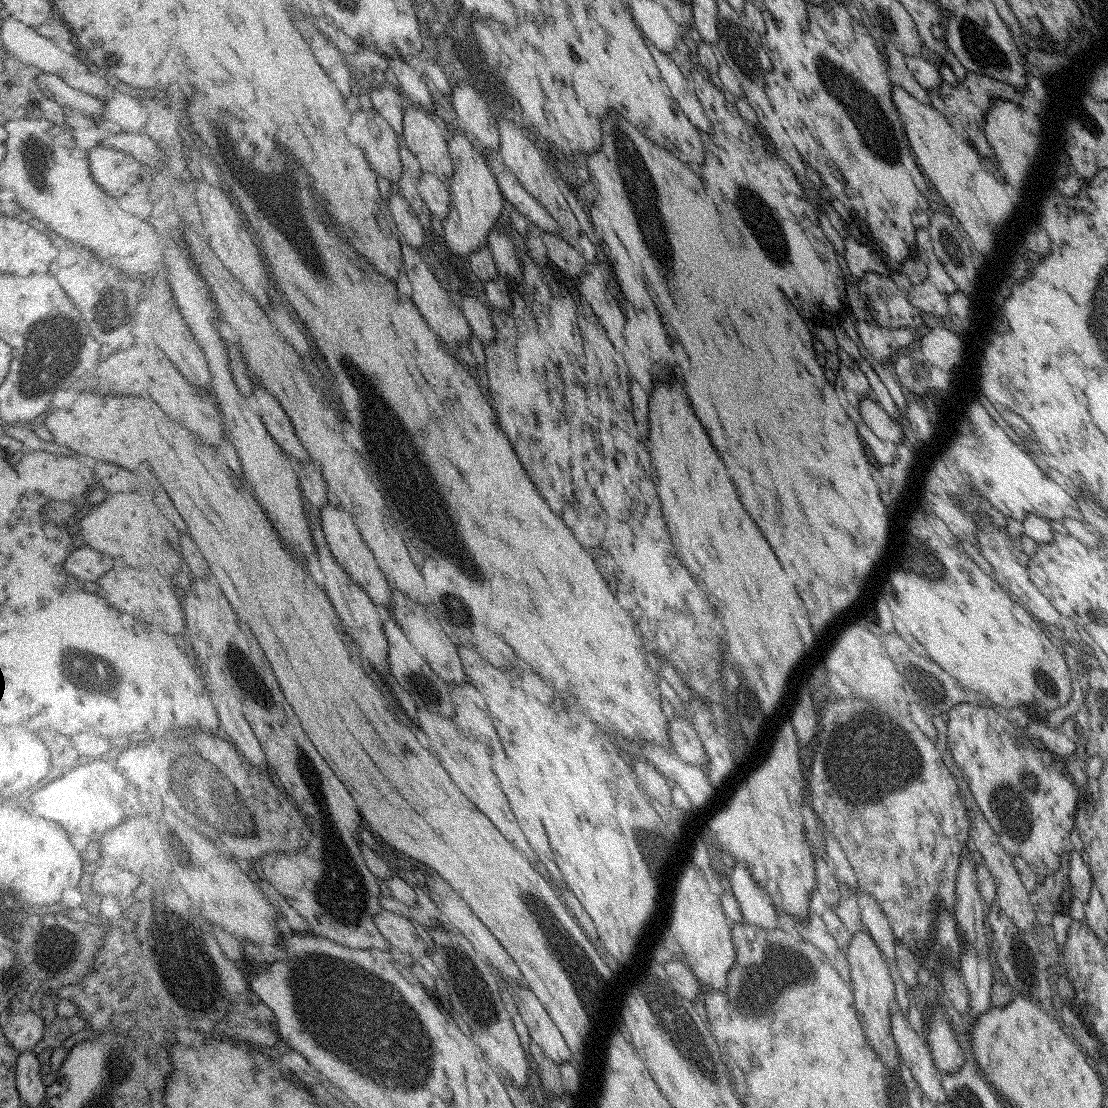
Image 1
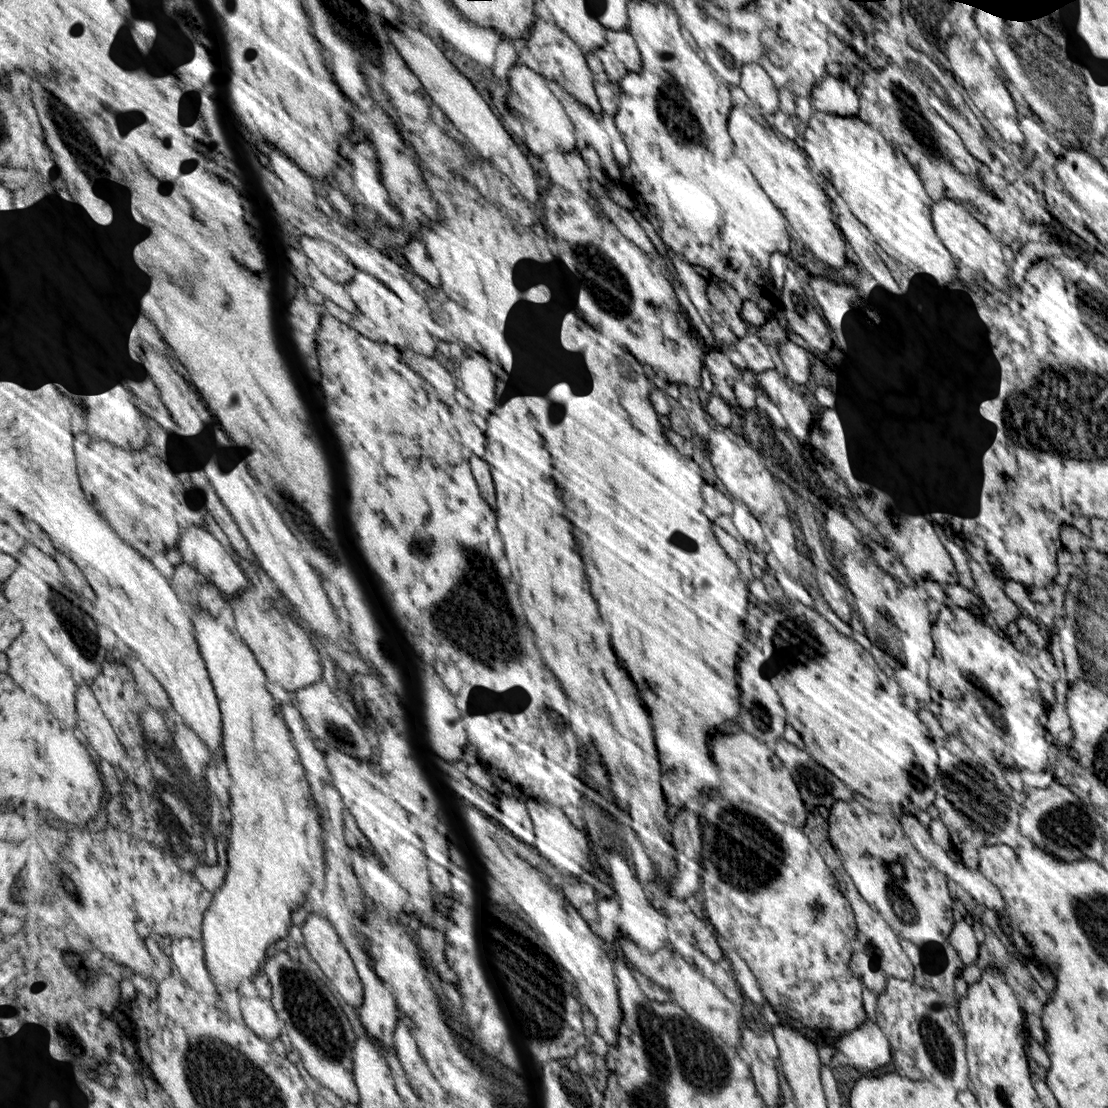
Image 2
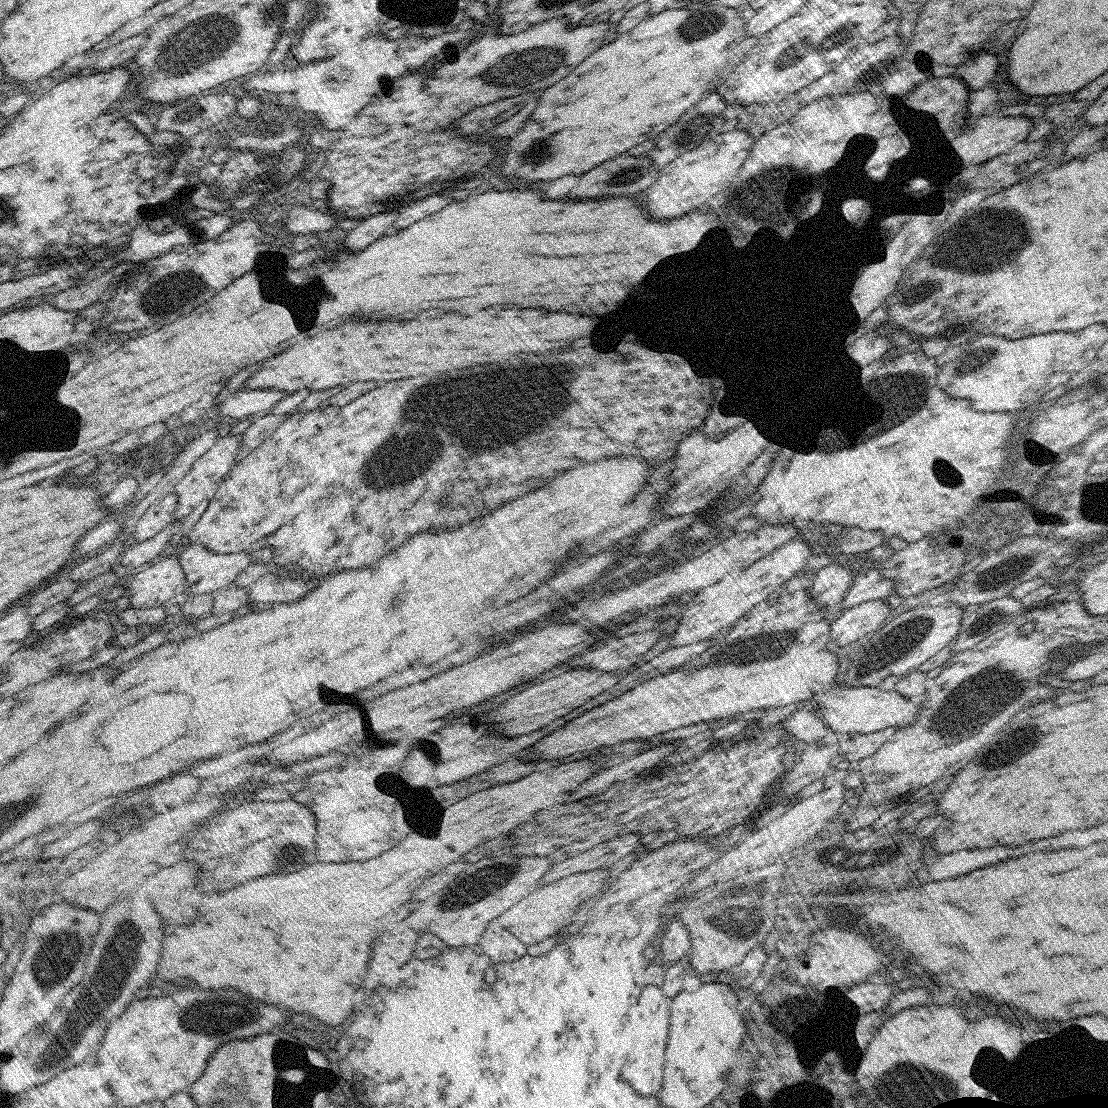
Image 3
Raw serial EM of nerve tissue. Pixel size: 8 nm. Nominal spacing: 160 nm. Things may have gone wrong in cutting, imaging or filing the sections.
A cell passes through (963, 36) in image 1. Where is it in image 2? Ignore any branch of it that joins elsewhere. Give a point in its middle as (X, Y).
(835, 97)

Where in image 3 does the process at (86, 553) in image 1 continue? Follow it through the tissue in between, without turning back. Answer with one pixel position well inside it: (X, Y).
(501, 947)

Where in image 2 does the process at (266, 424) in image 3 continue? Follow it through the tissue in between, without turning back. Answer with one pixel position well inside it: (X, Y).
(438, 374)

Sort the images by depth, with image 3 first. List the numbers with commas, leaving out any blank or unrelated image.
3, 2, 1

